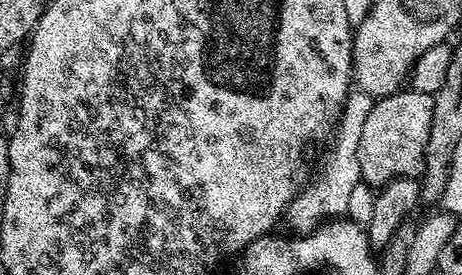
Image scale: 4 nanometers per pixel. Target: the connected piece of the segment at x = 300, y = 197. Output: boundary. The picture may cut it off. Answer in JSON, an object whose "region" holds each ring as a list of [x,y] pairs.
{"region":[[[359,90],[349,91],[348,97],[344,100],[344,108],[340,111],[340,119],[334,129],[334,135],[330,140],[332,153],[328,156],[328,165],[324,168],[324,174],[314,184],[309,183],[288,203],[286,224],[288,220],[296,236],[305,236],[319,228],[321,224],[347,217],[352,191],[362,183],[360,179],[362,166],[358,166],[358,142],[362,140],[362,129],[373,103],[374,98],[370,94]]]}

